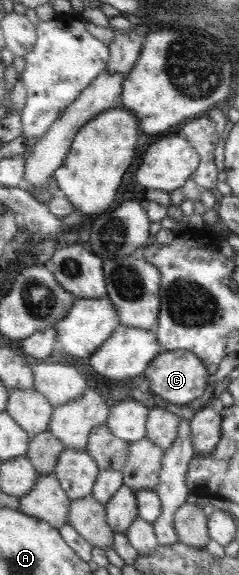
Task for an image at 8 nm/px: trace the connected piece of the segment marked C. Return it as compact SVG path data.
M165 350L158 354L143 371L152 394L158 395L174 405L184 405L202 395L208 375L203 363L191 352L186 350Z

